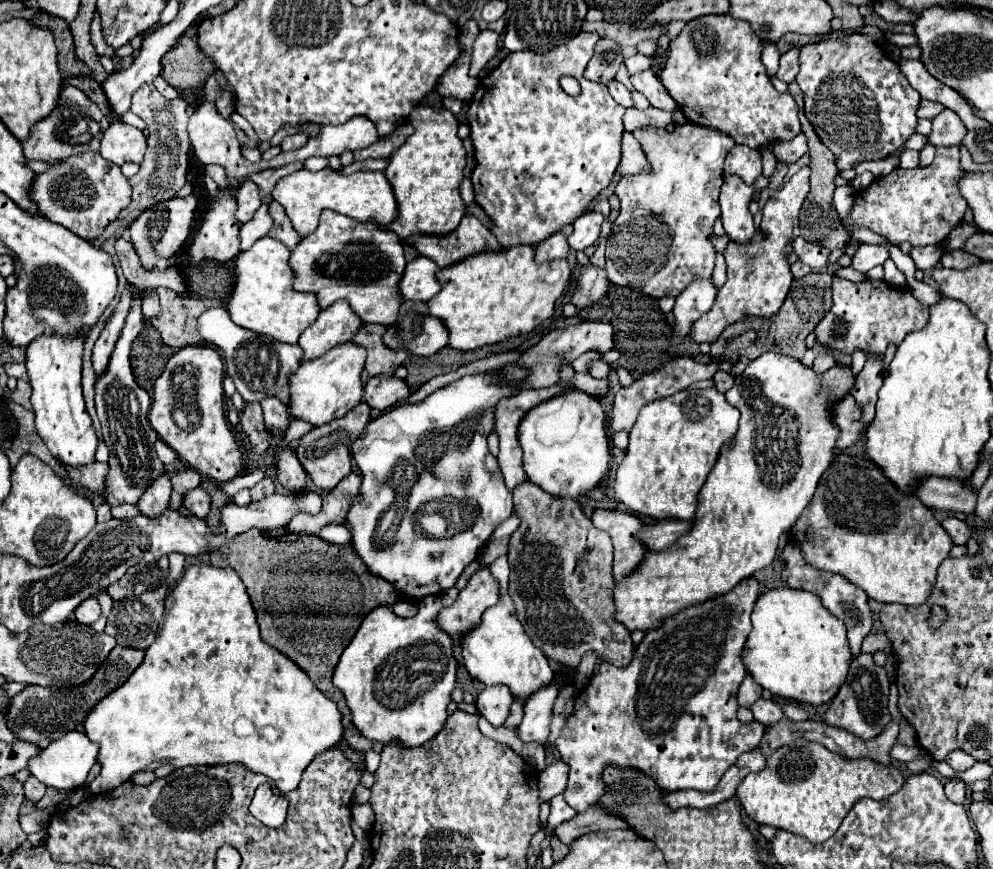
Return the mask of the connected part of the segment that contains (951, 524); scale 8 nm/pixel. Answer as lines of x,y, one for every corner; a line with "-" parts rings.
950,516
950,518
946,518
946,520
942,522
942,526
944,526
944,530
950,534
950,538
952,538
954,544
966,544
966,542
968,542
968,538
970,538
970,528
966,526
966,522

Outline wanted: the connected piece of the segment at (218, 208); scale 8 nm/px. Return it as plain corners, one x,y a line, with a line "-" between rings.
212,200
202,226
188,250
194,264
204,258
230,262
240,252
240,222
236,220
236,200

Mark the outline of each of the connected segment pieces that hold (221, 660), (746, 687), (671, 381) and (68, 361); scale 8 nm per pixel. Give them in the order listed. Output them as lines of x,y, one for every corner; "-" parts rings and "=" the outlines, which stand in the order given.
196,564
184,572
184,576
176,584
176,588
166,598
166,610
160,620
156,640
146,650
142,664
134,670
130,680
126,680
126,684
122,684
122,688
116,688
110,696
106,696
106,700
102,700
102,704
98,704
98,708
94,708
90,718
86,718
86,722
84,722
84,728
86,728
86,734
90,736
90,740
94,740
100,746
98,760
102,764
102,772
90,782
90,790
94,794
108,792
110,788
130,780
132,772
138,772
138,770
152,772
160,764
172,764
175,768
184,768
184,766
198,766
198,764
214,766
214,764
232,764
232,762
244,764
248,770
272,778
276,782
276,786
280,788
280,792
290,792
298,786
304,768
314,760
314,756
326,748
336,746
342,740
342,732
344,732
342,714
340,714
338,706
330,698
326,698
318,688
314,688
314,684
310,682
310,678
306,676
304,670
300,670
290,658
286,658
282,652
278,652
276,648
272,648
270,644
266,644
260,638
260,626
258,626
256,612
252,608
246,588
244,588
240,576
234,572
234,568
216,568
210,564
=
748,674
744,678
744,682
740,684
740,692
738,692
738,704
750,708
750,704
754,704
754,700
758,700
762,696
762,686
758,686
752,676
=
676,356
672,358
664,368
656,370
656,372
650,372
650,374
644,374
640,380
634,380
628,388
620,388
616,392
616,398
614,398
614,410
612,414
608,416
608,422
610,422
610,428
614,432
618,430
628,430
634,426
636,418
638,418
638,412
640,408
646,404
646,402
652,402
652,400
658,400
658,398
666,398
666,396
672,396
684,388
688,388
690,384
696,384
696,382
702,382
702,380
710,380
714,378
714,374
720,370
720,364
724,360
718,358
718,360
710,360
708,364
702,364
702,362
696,362
694,358
690,356
=
86,334
78,336
38,336
28,344
26,368
32,384
32,406
36,414
36,430
44,440
52,456
66,468
82,468
96,462
94,454
98,448
98,436
92,426
92,418
84,408
82,396
82,350

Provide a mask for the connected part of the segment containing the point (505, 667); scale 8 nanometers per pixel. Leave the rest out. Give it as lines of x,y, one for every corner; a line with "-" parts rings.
507,555
497,558
489,568
500,584
500,602
488,608
482,614
482,622
476,628
464,632
464,636
460,638
464,666
472,678
478,678
484,684
508,684
512,696
526,700
538,688
552,682
552,670
548,660
542,656
542,650
532,644
532,640
524,632
522,622
516,618
514,604
508,596
510,564

